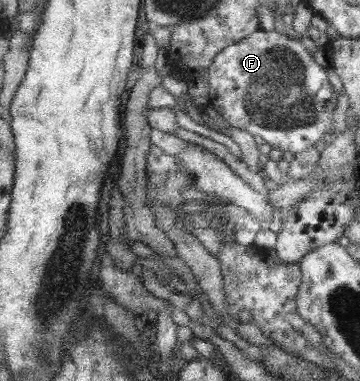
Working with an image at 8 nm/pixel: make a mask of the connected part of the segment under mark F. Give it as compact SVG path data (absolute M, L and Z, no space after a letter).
M260 29L256 33L249 35L245 40L229 45L226 49L223 49L214 58L213 64L209 67L207 77L210 83L208 91L210 102L217 113L225 119L230 126L245 129L252 133L252 135L259 135L270 146L282 152L287 151L288 153L295 154L308 151L308 149L312 149L313 146L321 147L327 138L335 132L334 115L336 115L336 111L338 111L338 92L336 92L336 89L330 84L330 81L334 79L328 78L326 68L321 67L314 61L314 57L312 57L310 52L304 48L304 45L302 45L298 39L294 40L294 38L286 36L286 34L280 34L276 31Z

